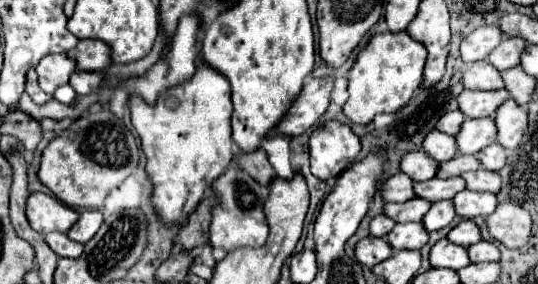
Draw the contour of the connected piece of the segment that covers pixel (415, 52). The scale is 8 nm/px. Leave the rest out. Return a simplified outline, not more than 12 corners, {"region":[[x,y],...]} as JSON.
{"region":[[373,35],[349,71],[347,119],[401,109],[423,81],[425,47]]}

